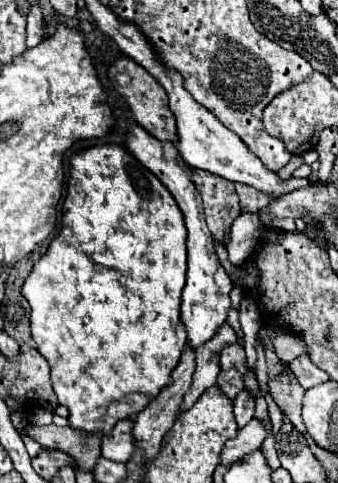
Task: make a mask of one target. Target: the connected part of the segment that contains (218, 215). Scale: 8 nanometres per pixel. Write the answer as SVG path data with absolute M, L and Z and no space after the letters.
M190 168L190 172L192 172L192 182L196 184L204 200L204 214L212 238L224 244L224 234L230 232L232 222L240 216L240 204L234 184L204 170Z

